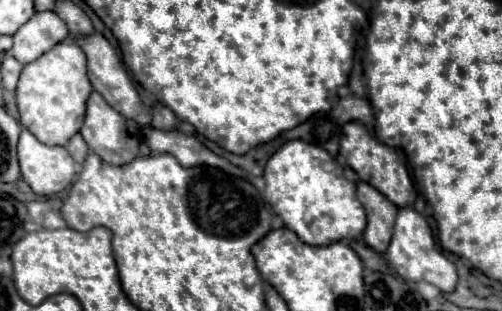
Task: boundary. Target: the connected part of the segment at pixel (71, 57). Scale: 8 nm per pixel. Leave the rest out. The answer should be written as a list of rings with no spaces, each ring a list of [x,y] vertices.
[[[59,42],[35,62],[27,64],[17,84],[19,122],[43,144],[65,146],[83,126],[83,110],[93,86],[87,78],[87,58],[83,50],[71,42]]]

